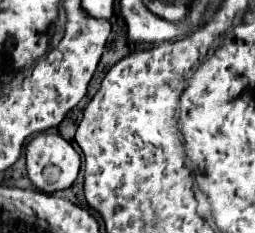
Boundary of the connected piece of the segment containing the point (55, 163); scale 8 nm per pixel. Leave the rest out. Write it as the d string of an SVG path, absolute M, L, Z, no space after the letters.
M38 134L26 146L28 178L46 194L66 190L74 184L80 170L80 156L58 134Z

